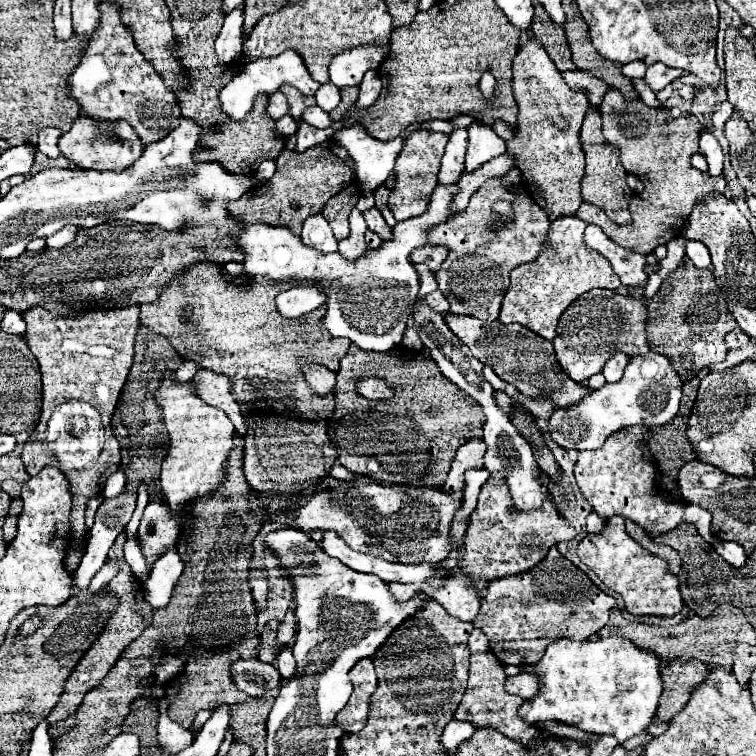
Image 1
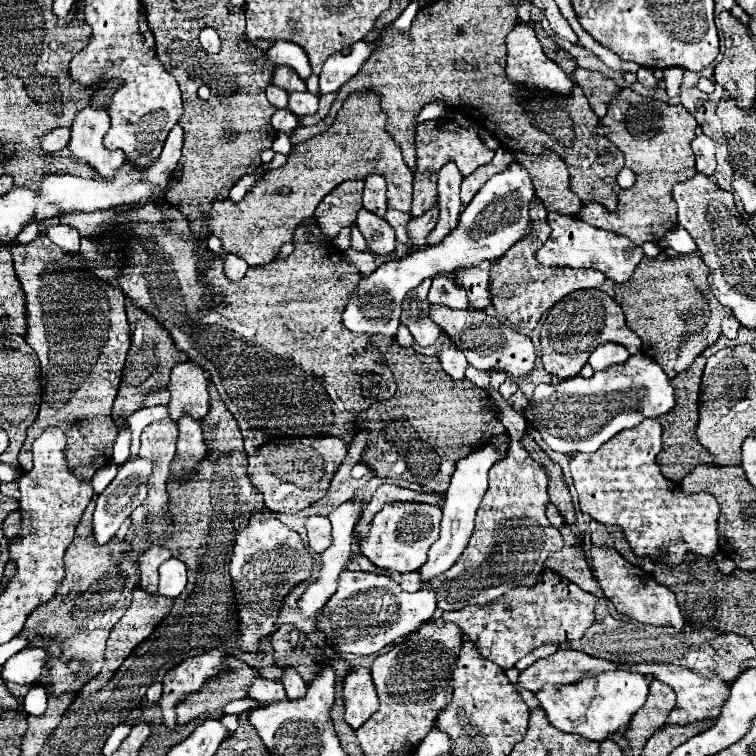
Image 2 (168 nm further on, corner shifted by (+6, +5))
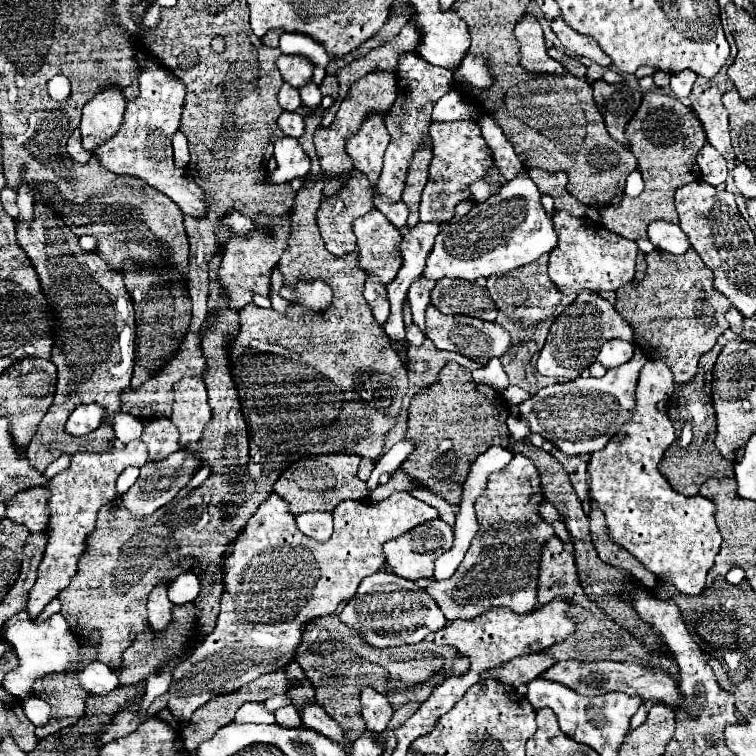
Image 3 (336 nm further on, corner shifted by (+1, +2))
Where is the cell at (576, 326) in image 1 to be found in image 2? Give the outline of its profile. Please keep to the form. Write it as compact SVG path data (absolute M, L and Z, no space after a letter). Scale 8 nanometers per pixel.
M587 288L587 290L577 290L561 298L547 314L543 326L541 326L541 360L543 368L559 376L563 380L573 378L581 372L581 368L587 364L589 354L603 342L617 342L623 344L631 354L639 352L641 340L637 338L635 332L631 332L625 324L625 316L621 306L611 298L609 294L597 290L597 288Z

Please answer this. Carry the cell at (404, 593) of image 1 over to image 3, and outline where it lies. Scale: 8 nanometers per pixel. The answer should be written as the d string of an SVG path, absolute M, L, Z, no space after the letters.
M514 455L504 471L488 477L488 485L474 505L480 529L464 561L450 579L432 579L426 587L426 593L438 603L448 621L470 621L494 607L508 607L514 613L530 613L534 609L540 551L554 535L554 529L538 515L542 499L538 471L532 459L524 455Z

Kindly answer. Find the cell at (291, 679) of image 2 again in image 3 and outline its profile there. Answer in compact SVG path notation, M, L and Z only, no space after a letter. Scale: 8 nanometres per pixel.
M308 703L308 705L304 707L304 711L302 711L302 723L304 723L306 727L310 727L310 729L322 733L324 737L330 737L332 741L338 741L338 745L344 745L346 751L352 749L352 743L346 743L346 739L344 739L342 727L340 727L334 719L330 719L320 705Z

